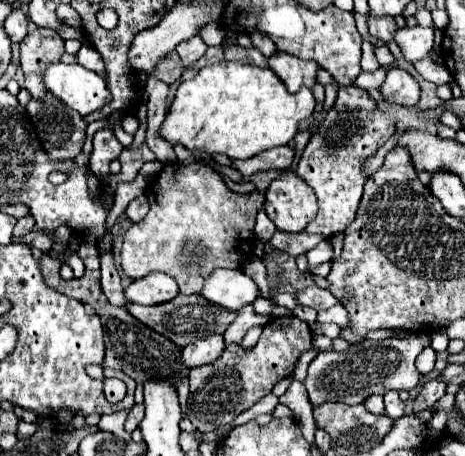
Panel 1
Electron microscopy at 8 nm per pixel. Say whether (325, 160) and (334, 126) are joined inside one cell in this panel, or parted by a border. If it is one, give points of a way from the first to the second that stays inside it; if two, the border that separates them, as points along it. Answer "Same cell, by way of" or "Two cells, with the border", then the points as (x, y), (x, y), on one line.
Same cell, by way of (335, 146)

